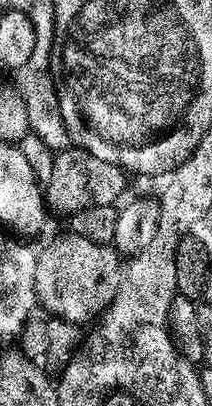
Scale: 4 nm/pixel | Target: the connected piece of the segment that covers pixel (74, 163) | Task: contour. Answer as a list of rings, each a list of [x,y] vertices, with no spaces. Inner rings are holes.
[[[68,148],[60,150],[54,155],[52,160],[52,171],[45,179],[45,202],[52,211],[55,210],[64,216],[70,216],[81,212],[90,206],[109,206],[116,203],[121,194],[127,190],[127,178],[123,167],[114,166],[105,160],[97,160],[97,156],[93,156],[88,150],[80,150],[78,148]]]

